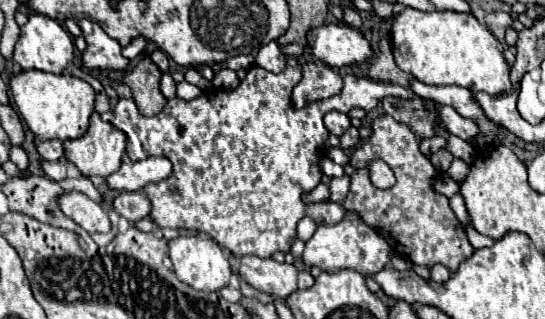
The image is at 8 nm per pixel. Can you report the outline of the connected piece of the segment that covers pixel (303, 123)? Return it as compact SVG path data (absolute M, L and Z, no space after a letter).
M288 57L286 69L284 69L282 73L278 73L278 75L276 75L276 73L270 73L270 71L264 71L262 67L254 65L254 67L250 67L246 79L240 83L238 89L234 89L234 91L218 91L218 89L214 89L214 91L202 93L200 97L196 97L196 99L192 99L192 101L184 101L184 99L174 97L174 99L168 99L166 105L164 105L164 109L162 109L158 115L152 115L152 117L140 115L132 99L120 99L120 101L118 101L118 105L114 107L114 121L112 121L112 125L118 127L118 125L122 123L122 125L128 127L128 123L130 123L132 129L138 133L138 139L140 139L140 143L142 143L142 147L144 147L144 151L146 151L148 157L162 157L162 155L164 155L164 157L168 157L168 159L172 161L172 175L170 175L168 179L164 179L164 181L160 181L160 183L150 183L150 185L144 187L144 193L146 193L146 197L148 197L148 201L150 201L150 205L152 205L150 219L152 219L158 227L170 227L170 229L184 227L184 229L188 229L188 231L202 231L202 233L210 235L214 241L218 241L218 243L220 243L224 249L228 249L232 255L238 255L238 257L244 257L244 255L270 257L270 255L276 253L276 251L282 251L282 253L288 253L288 251L290 251L292 243L296 241L296 225L298 225L298 221L300 221L302 217L314 219L316 225L336 225L336 223L340 223L340 219L344 217L344 207L342 207L340 203L328 203L328 201L322 201L322 203L304 203L304 201L302 201L302 193L312 191L312 189L320 183L320 177L322 177L322 173L320 173L320 169L318 169L318 161L320 161L320 157L326 153L326 145L324 145L324 143L326 143L326 139L328 139L328 129L326 129L324 123L322 123L324 113L338 110L346 114L353 107L370 111L370 109L374 109L374 107L376 107L384 97L388 97L388 95L394 95L394 97L400 97L400 99L418 99L418 97L414 95L414 91L410 91L410 89L406 89L406 87L400 87L400 85L378 83L378 81L372 81L372 79L366 79L366 77L346 75L346 77L344 77L344 89L342 89L338 95L334 95L334 97L330 97L330 99L324 99L324 101L308 103L308 107L302 107L302 109L292 109L292 107L290 107L290 95L292 95L292 89L298 85L300 75L302 75L302 67L300 67L298 59L294 59L294 57Z

